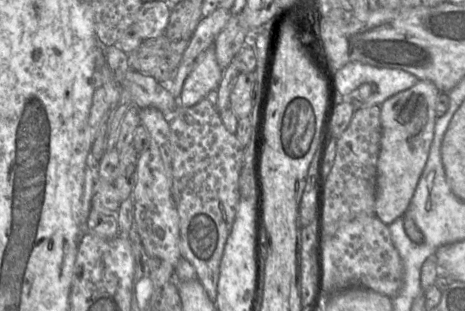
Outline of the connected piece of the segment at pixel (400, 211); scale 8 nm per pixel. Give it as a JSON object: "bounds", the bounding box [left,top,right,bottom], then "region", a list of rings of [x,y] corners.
{"bounds":[375,80,437,224],"region":[[[418,80],[412,87],[387,98],[380,105],[381,141],[377,161],[375,215],[385,224],[402,217],[409,207],[425,167],[434,136],[437,86]]]}

